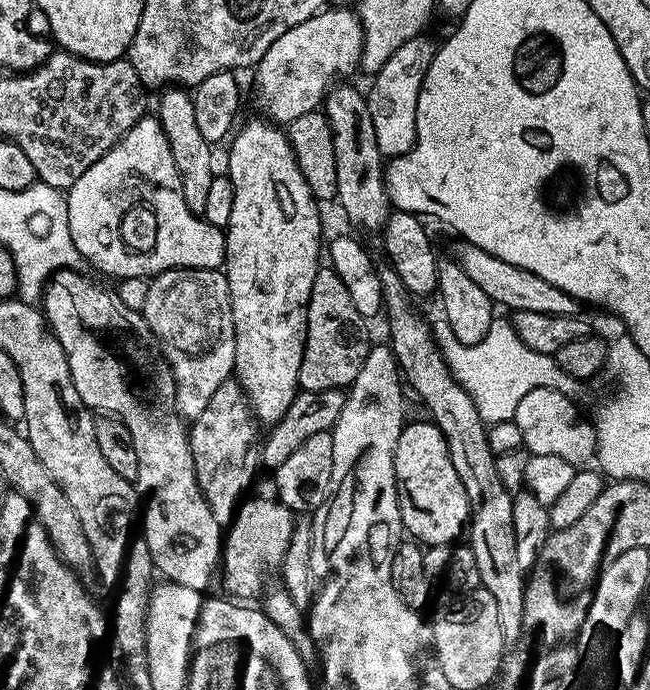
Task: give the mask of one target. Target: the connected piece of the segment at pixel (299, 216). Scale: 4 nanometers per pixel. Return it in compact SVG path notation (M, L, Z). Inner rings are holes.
M255 119L244 129L241 127L230 140L232 149L228 152L226 175L232 179L234 186L234 211L230 213L230 222L224 234L222 271L228 279L232 321L236 331L234 376L240 381L240 389L248 395L252 415L261 425L271 426L280 421L300 388L310 290L314 286L316 271L322 267L321 205L306 178L299 175L294 167L296 159L287 131L267 119Z

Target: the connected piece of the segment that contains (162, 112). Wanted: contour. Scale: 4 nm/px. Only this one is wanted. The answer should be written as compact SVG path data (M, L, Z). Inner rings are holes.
M169 87L161 91L159 96L160 101L156 104L154 115L160 121L162 130L170 142L170 154L174 154L174 166L178 166L178 178L182 182L182 198L186 198L186 206L190 206L192 212L203 213L206 197L210 191L210 182L214 175L214 169L212 169L213 145L209 144L206 138L202 138L194 115L194 102L183 87Z

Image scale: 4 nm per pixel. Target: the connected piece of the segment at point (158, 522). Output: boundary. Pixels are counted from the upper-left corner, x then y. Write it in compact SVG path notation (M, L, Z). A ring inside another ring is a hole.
M64 268L51 275L42 299L47 327L66 354L78 398L82 398L93 413L111 414L124 423L126 430L130 430L130 438L138 454L134 487L142 497L142 531L153 569L159 575L161 572L165 581L207 593L222 564L222 525L214 519L214 514L210 514L210 506L206 506L206 498L198 486L188 441L189 429L185 417L176 410L176 379L172 368L159 347L154 346L153 334L144 320L143 311L136 309L135 312L130 305L124 304L118 293L87 280L82 273Z

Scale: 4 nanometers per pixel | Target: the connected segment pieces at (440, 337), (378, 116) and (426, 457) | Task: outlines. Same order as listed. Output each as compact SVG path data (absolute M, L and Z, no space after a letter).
M494 318L482 342L474 344L459 342L450 330L448 320L439 319L436 322L434 320L430 326L436 346L443 354L452 376L470 394L475 409L486 424L491 426L513 420L514 407L530 389L538 386L563 387L564 374L559 364L549 353L532 351L526 347L509 319Z
M421 34L403 43L375 73L375 81L370 90L367 89L370 122L374 122L374 138L378 138L381 157L405 156L416 145L416 111L421 84L438 47L437 41L434 42L427 36Z
M431 422L405 423L396 443L394 466L403 531L407 535L409 532L412 535L409 537L424 546L459 541L470 520L468 495L462 486L462 478L458 478L458 470L454 470L454 462L450 462L446 438L438 426Z

